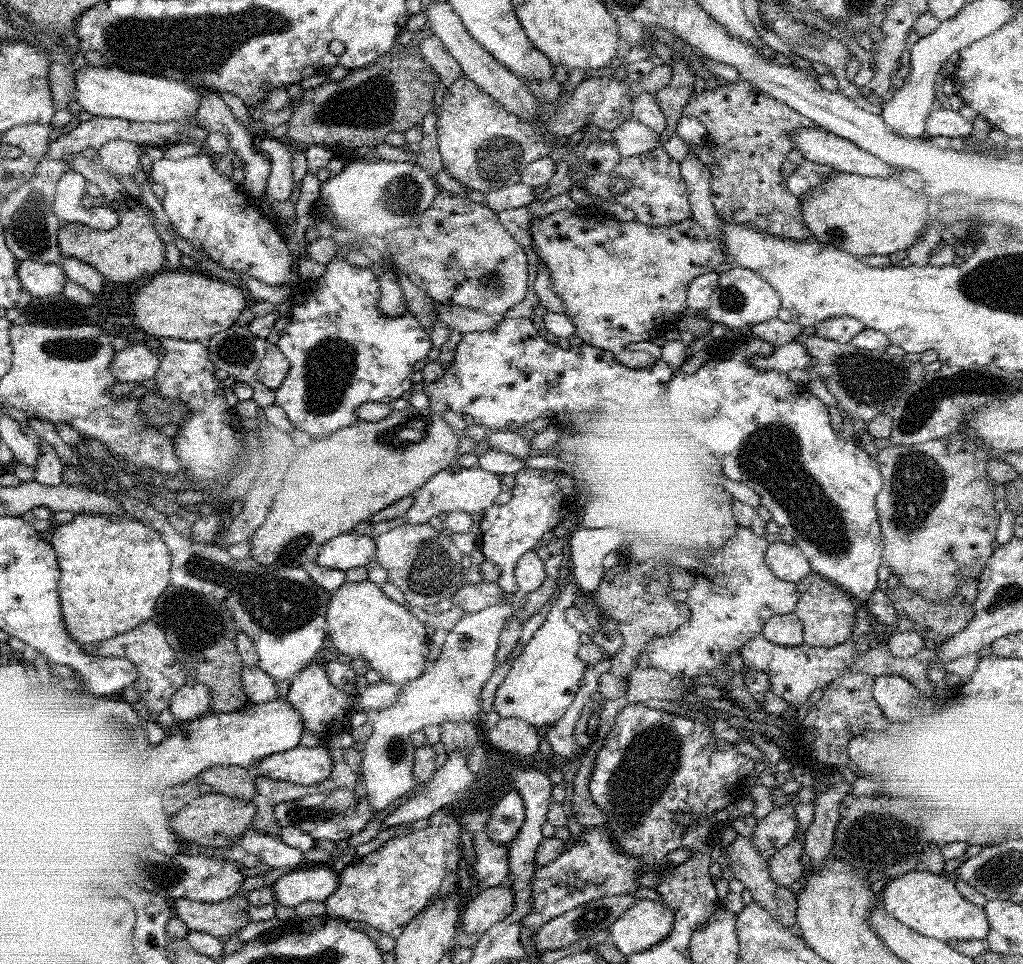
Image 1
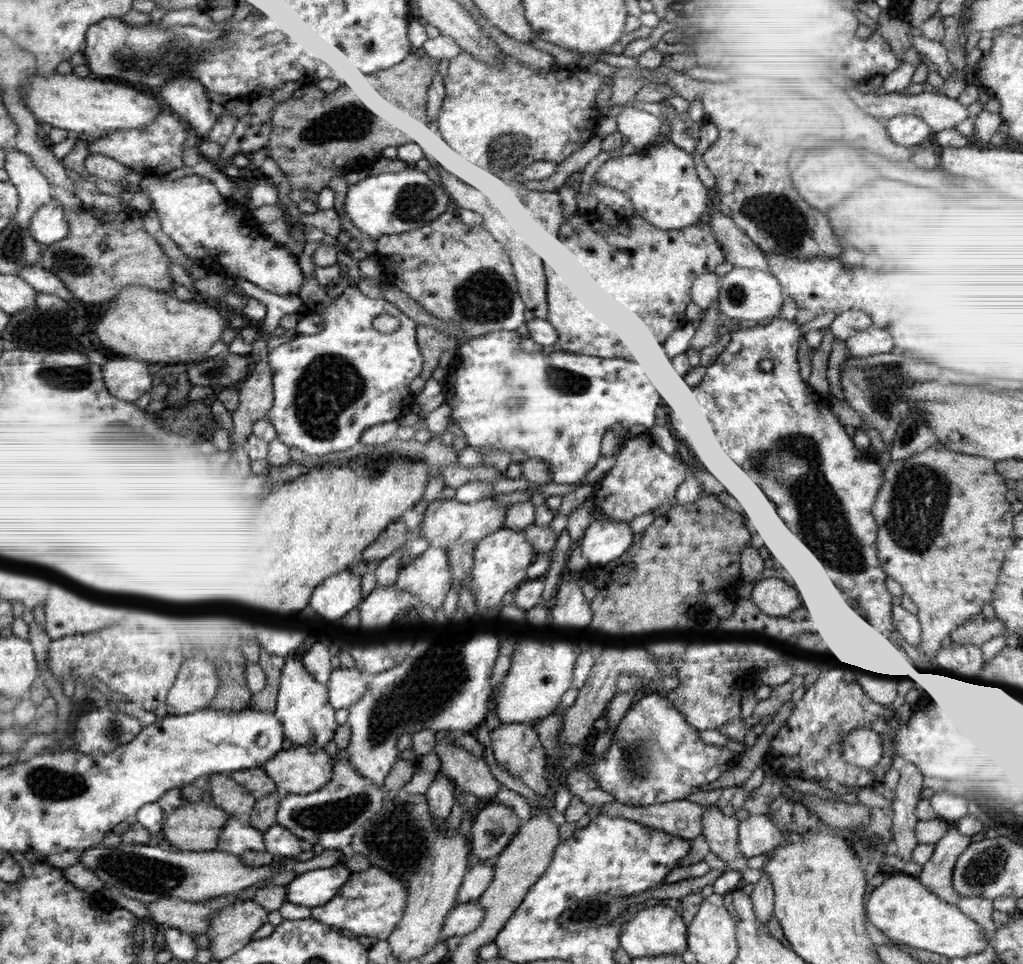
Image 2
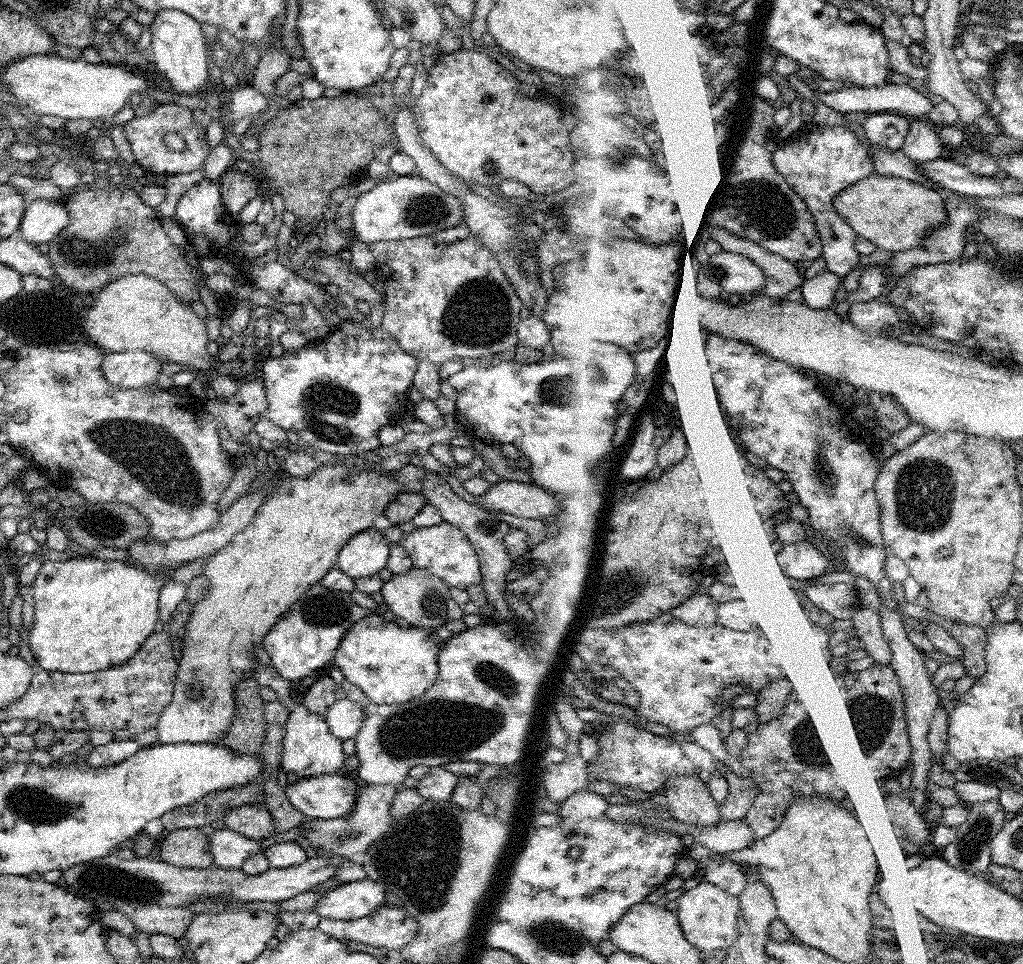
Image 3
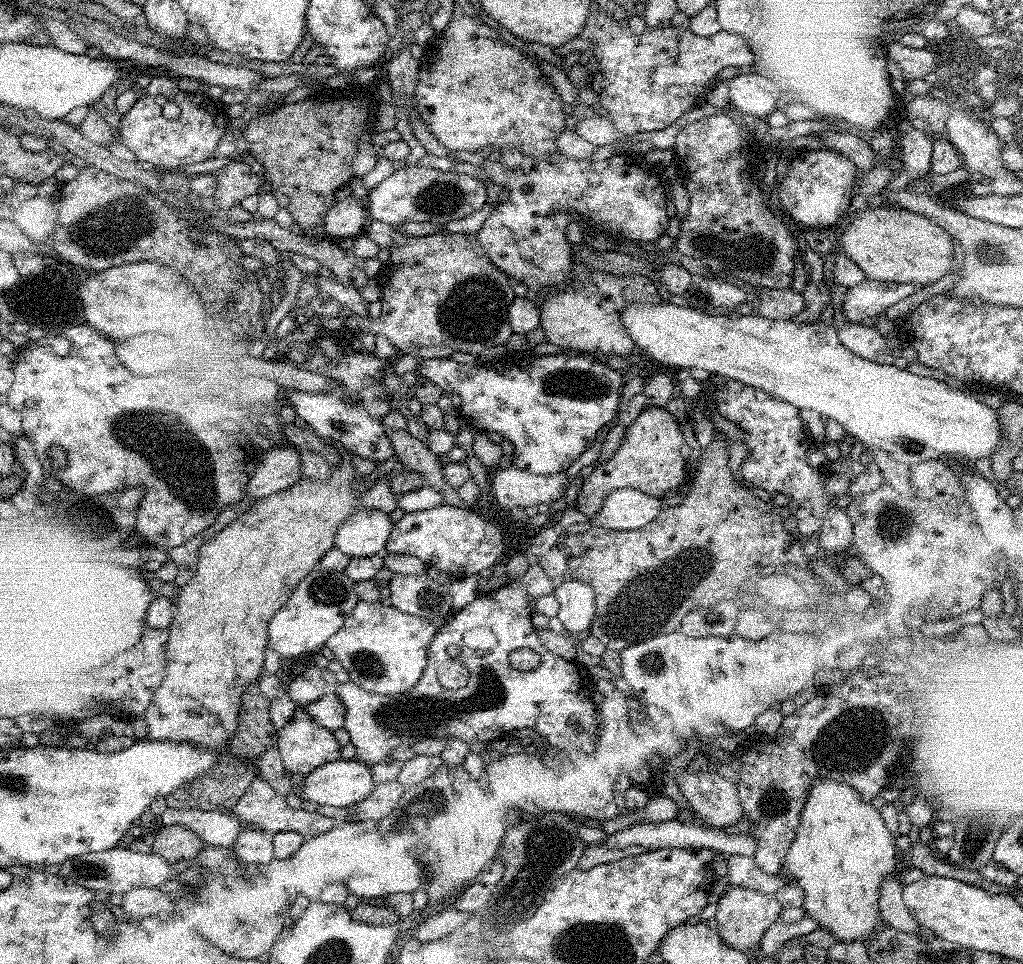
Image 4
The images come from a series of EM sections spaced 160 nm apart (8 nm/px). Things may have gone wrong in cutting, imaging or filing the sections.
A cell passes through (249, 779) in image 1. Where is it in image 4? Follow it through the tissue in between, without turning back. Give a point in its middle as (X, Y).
(262, 807)

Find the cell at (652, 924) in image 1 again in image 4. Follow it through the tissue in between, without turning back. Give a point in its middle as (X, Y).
(698, 950)

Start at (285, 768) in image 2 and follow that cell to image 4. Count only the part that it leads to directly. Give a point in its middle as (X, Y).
(342, 784)

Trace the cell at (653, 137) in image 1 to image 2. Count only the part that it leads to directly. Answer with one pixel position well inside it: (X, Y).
(641, 128)

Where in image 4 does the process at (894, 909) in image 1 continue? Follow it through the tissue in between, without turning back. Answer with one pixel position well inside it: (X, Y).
(982, 921)

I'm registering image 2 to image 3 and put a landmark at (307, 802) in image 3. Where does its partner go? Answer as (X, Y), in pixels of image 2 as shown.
(300, 784)

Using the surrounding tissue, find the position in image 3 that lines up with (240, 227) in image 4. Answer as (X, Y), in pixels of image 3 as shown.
(238, 239)

